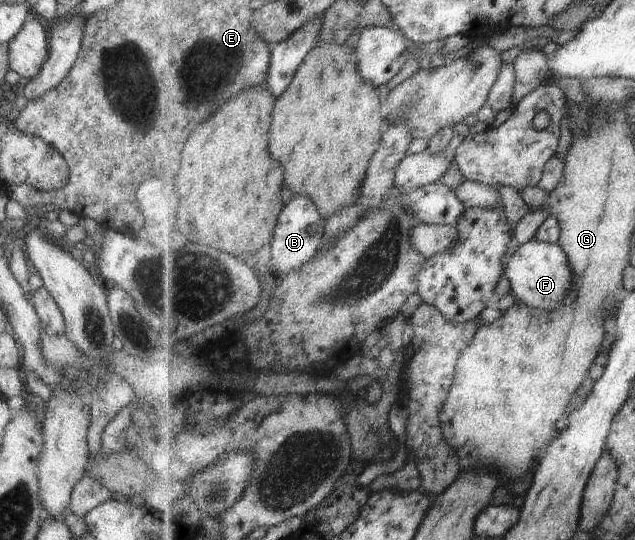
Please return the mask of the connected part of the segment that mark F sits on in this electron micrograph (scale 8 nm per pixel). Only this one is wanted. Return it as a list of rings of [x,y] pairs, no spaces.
[[[534,238],[521,244],[511,255],[505,267],[505,276],[510,280],[511,293],[517,301],[536,309],[553,310],[568,298],[573,284],[573,267],[559,243],[553,244]]]

